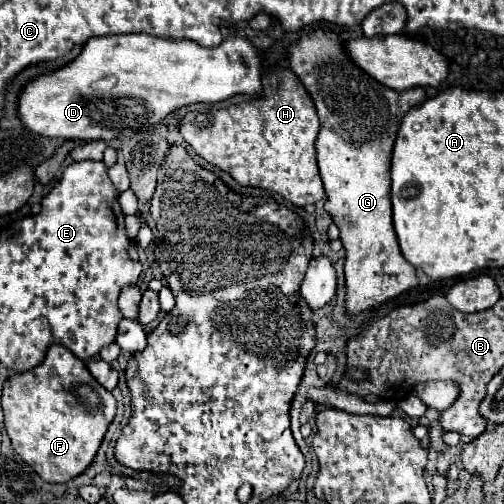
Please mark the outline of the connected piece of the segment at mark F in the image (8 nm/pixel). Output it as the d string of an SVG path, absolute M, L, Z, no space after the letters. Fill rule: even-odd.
M49 346L43 362L35 370L27 370L23 374L11 376L3 384L3 398L1 408L5 414L5 430L11 438L11 444L15 452L47 482L67 482L73 476L81 474L91 460L95 458L95 452L107 432L107 426L111 424L117 402L87 370L85 362L75 358L71 350L65 346Z

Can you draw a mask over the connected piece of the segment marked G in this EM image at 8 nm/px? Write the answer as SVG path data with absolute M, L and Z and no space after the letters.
M313 30L311 34L299 38L297 42L289 44L287 48L287 62L289 68L299 76L307 92L311 94L319 120L321 130L315 142L317 148L317 162L321 180L327 192L325 210L331 214L333 222L341 230L341 242L345 248L345 280L347 280L347 310L357 314L369 308L375 308L383 304L389 298L399 296L401 292L415 288L419 284L415 268L401 256L397 236L393 230L391 220L391 178L389 178L389 162L391 162L391 150L395 142L397 128L401 124L403 114L423 102L425 88L413 88L413 90L391 90L383 84L379 84L375 78L365 74L355 62L351 62L345 42L339 34L327 32L327 30Z

